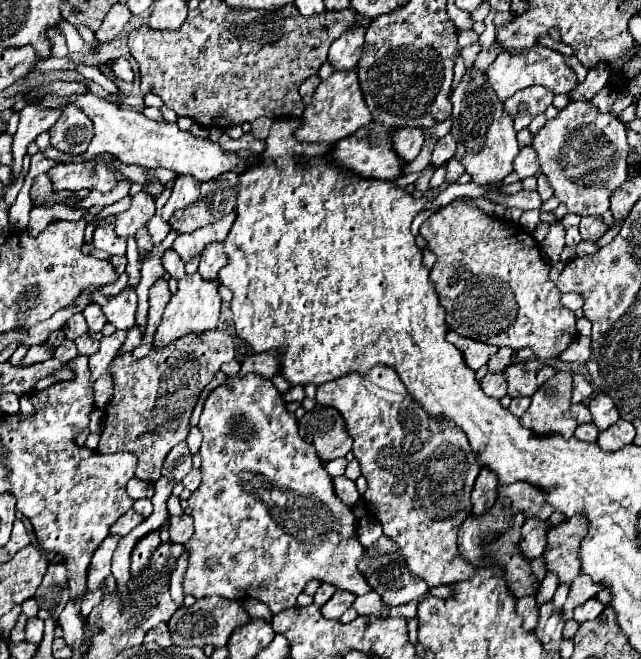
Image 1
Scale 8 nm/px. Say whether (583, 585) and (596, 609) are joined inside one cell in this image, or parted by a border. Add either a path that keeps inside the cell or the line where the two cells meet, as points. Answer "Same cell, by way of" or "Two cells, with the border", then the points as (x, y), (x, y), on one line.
Two cells, with the border (573, 619), (575, 609), (579, 607), (579, 605), (583, 605), (583, 603), (587, 603), (589, 599), (595, 597)

